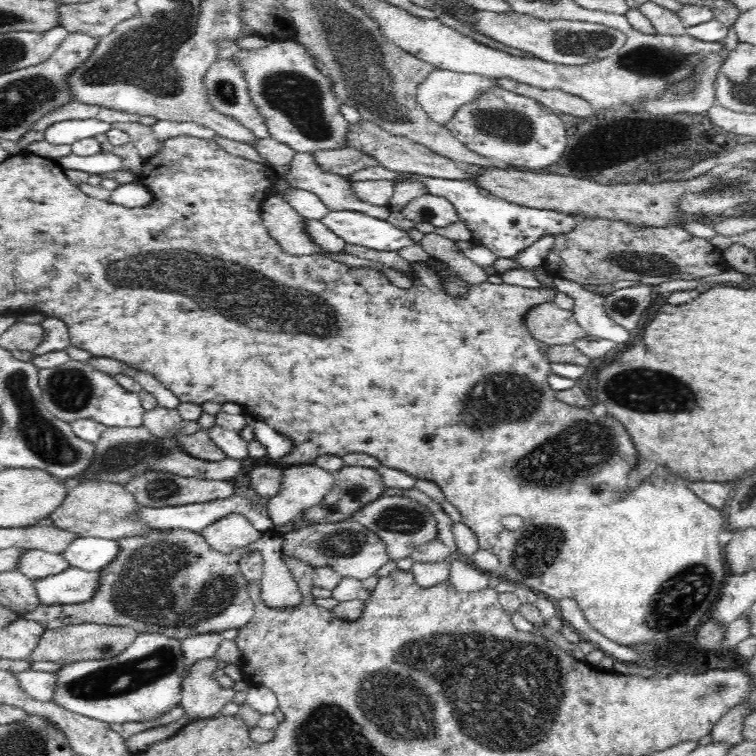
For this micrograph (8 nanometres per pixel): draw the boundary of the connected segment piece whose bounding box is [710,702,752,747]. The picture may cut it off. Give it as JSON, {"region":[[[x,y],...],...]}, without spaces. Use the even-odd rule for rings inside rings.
{"region":[[[747,702],[730,708],[713,726],[710,734],[712,743],[726,743],[732,747],[742,743],[744,741],[742,737],[743,720],[750,712],[752,712],[751,706]]]}

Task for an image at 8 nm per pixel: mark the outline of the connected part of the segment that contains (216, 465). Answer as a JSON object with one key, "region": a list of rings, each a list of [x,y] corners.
{"region":[[[144,425],[134,427],[107,427],[102,436],[95,442],[96,454],[90,462],[90,468],[78,478],[68,478],[62,483],[68,488],[86,481],[110,481],[125,486],[139,474],[155,470],[178,474],[182,477],[203,478],[206,480],[230,481],[245,474],[241,460],[226,457],[218,462],[208,462],[186,454],[178,446],[174,436],[156,438]]]}

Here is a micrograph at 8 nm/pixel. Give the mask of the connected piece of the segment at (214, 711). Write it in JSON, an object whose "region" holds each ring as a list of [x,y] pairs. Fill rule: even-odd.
{"region":[[[215,657],[204,658],[192,664],[185,674],[181,692],[181,707],[187,718],[204,719],[217,716],[222,705],[232,702],[233,687],[222,687],[213,677],[218,666]]]}

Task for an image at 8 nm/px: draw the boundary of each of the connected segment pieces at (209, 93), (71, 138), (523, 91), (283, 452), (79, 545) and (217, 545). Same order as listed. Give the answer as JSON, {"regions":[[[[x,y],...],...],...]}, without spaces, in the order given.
{"regions":[[[[225,59],[218,60],[210,65],[204,78],[202,78],[207,101],[212,105],[212,108],[217,110],[220,114],[225,114],[237,120],[242,126],[245,126],[254,134],[255,138],[261,139],[270,137],[264,117],[250,100],[248,83],[244,78],[242,69],[237,63],[238,61],[234,61],[234,59]]],[[[84,118],[84,120],[64,120],[48,126],[44,131],[44,138],[50,144],[74,144],[84,138],[94,138],[98,134],[107,134],[112,128],[108,122],[97,118]]],[[[494,78],[495,86],[509,90],[528,98],[533,98],[546,108],[553,110],[557,115],[560,113],[572,114],[580,118],[586,118],[595,114],[595,109],[589,102],[579,96],[566,94],[561,90],[544,90],[529,84],[512,80],[512,78]]],[[[245,412],[244,419],[246,419],[246,424],[254,429],[254,439],[260,441],[266,447],[271,460],[284,458],[284,456],[288,456],[290,452],[296,450],[294,440],[274,430],[274,428],[266,424],[263,420],[258,420],[258,418]]],[[[79,537],[66,550],[62,556],[71,567],[87,570],[101,571],[118,558],[120,545],[116,540],[105,540],[104,538]]],[[[228,514],[200,531],[214,550],[228,554],[259,540],[260,532],[241,514]]]]}

